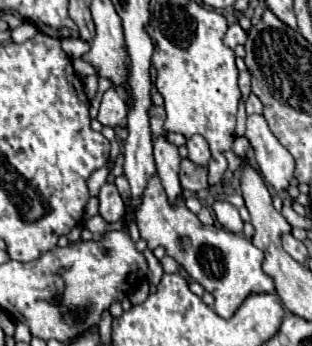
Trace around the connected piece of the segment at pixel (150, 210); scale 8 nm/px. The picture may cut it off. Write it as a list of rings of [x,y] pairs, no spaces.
[[[158,177],[150,179],[144,201],[136,211],[136,221],[140,237],[148,241],[150,249],[162,245],[166,253],[174,257],[194,281],[198,281],[208,293],[214,295],[214,311],[220,317],[232,317],[250,293],[274,293],[272,277],[262,271],[264,253],[244,235],[230,233],[220,225],[200,223],[200,219],[186,209],[184,199],[178,199],[178,205],[170,207]]]

